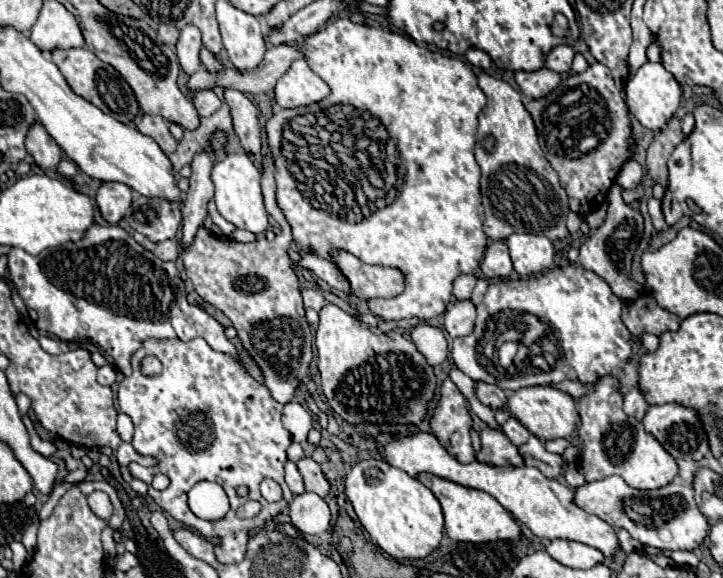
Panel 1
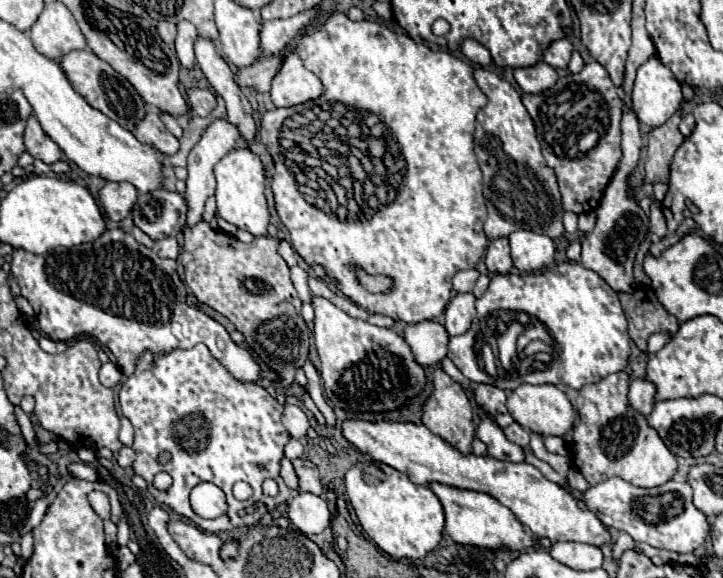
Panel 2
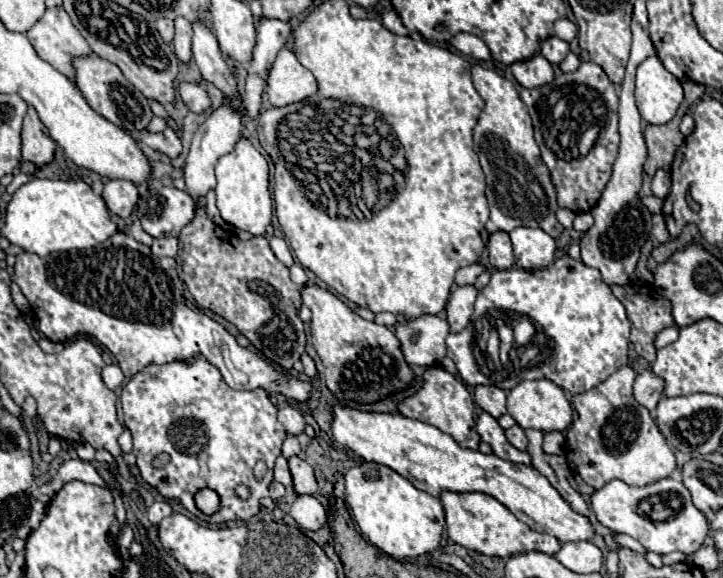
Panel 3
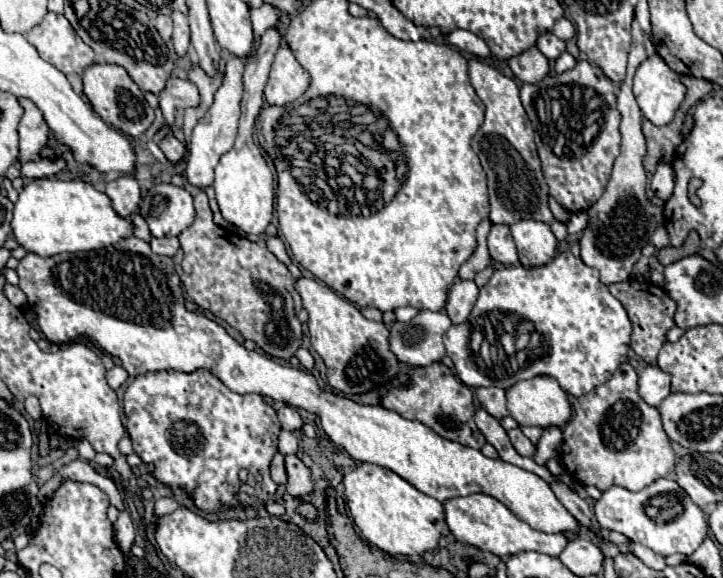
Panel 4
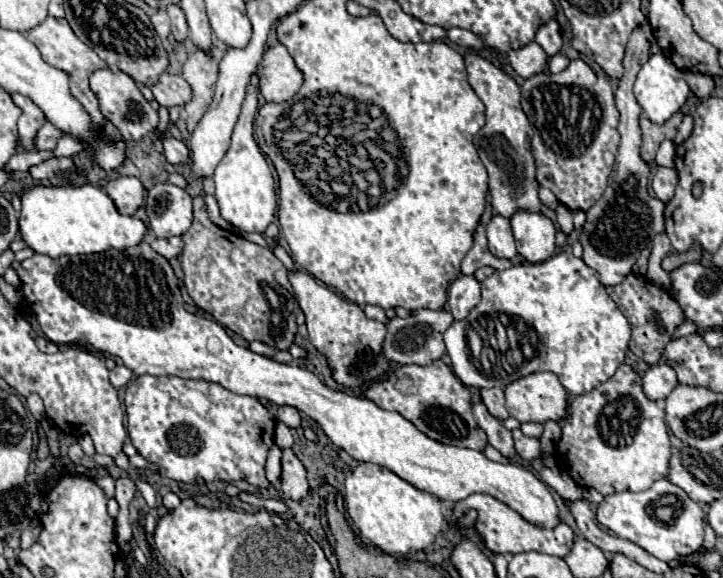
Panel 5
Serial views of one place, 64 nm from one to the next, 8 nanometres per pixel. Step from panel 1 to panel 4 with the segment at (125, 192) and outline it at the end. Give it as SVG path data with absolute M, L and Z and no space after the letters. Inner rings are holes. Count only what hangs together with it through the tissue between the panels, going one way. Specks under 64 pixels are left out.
M120 176L106 184L106 196L118 216L130 218L140 204L140 188L134 176Z

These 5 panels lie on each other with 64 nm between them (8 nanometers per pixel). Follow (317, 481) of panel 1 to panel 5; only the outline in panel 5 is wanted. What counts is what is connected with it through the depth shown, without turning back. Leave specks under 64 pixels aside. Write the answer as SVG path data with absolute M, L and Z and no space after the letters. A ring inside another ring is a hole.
M284 450L282 456L282 490L292 500L302 500L308 494L308 480L306 468L294 456L292 450Z

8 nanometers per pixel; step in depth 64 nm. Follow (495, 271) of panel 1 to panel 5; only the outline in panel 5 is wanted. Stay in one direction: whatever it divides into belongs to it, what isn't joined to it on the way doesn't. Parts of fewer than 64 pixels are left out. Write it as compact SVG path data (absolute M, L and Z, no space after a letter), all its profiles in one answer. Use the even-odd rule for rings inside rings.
M494 216L488 224L488 248L496 258L512 260L516 258L516 244L510 228L510 220L504 216Z

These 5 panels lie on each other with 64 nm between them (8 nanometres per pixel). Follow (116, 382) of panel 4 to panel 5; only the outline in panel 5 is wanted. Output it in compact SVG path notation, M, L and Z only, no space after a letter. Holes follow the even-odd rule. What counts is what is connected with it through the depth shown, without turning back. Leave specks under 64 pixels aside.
M118 364L114 370L110 370L110 384L112 384L114 388L126 386L130 378L132 378L132 372L130 372L126 366L122 366L122 364Z

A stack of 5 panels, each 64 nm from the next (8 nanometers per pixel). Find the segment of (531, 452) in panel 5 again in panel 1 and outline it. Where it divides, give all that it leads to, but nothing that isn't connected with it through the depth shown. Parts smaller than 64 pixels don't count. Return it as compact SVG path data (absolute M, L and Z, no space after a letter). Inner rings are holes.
M510 416L510 420L502 426L502 432L508 436L508 440L510 440L514 446L520 446L520 444L524 444L524 442L530 438L528 428L526 428L520 420L516 420L514 416Z

